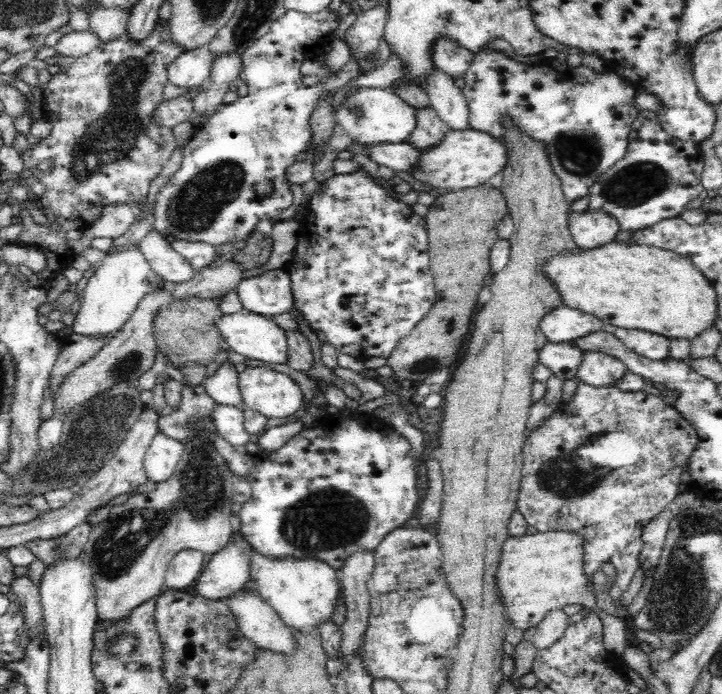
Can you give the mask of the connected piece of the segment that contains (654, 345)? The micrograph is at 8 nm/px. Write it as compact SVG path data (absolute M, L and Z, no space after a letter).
M619 327L616 328L613 334L626 348L636 352L636 355L650 360L662 360L669 357L670 340L666 336L638 329L624 329Z

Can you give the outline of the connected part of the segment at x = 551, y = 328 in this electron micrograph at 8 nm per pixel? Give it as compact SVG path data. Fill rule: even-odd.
M562 304L542 318L540 329L547 342L571 342L576 338L602 331L603 324L596 316Z

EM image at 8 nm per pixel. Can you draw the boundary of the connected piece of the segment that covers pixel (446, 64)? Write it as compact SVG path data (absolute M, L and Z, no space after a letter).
M438 37L433 42L431 50L435 68L450 73L454 79L464 76L475 56L473 52L461 47L456 42L456 39L450 37Z

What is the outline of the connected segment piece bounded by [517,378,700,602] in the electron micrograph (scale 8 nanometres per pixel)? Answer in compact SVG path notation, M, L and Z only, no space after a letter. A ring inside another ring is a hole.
M575 378L578 383L578 390L574 397L560 408L554 411L548 420L542 422L542 426L534 428L530 434L526 435L523 456L524 462L521 468L521 483L517 496L517 509L524 515L528 526L536 527L540 532L564 531L577 532L583 538L583 561L587 580L592 580L592 574L601 570L603 562L611 562L616 570L617 576L615 585L611 587L613 599L619 602L622 594L629 588L629 584L634 576L634 572L640 566L639 554L643 547L642 529L652 518L656 518L669 504L676 498L679 492L680 474L684 472L684 464L690 459L692 452L698 446L699 436L695 428L690 424L672 405L666 404L662 397L647 394L644 391L624 392L615 387L598 388L586 385L582 380Z

